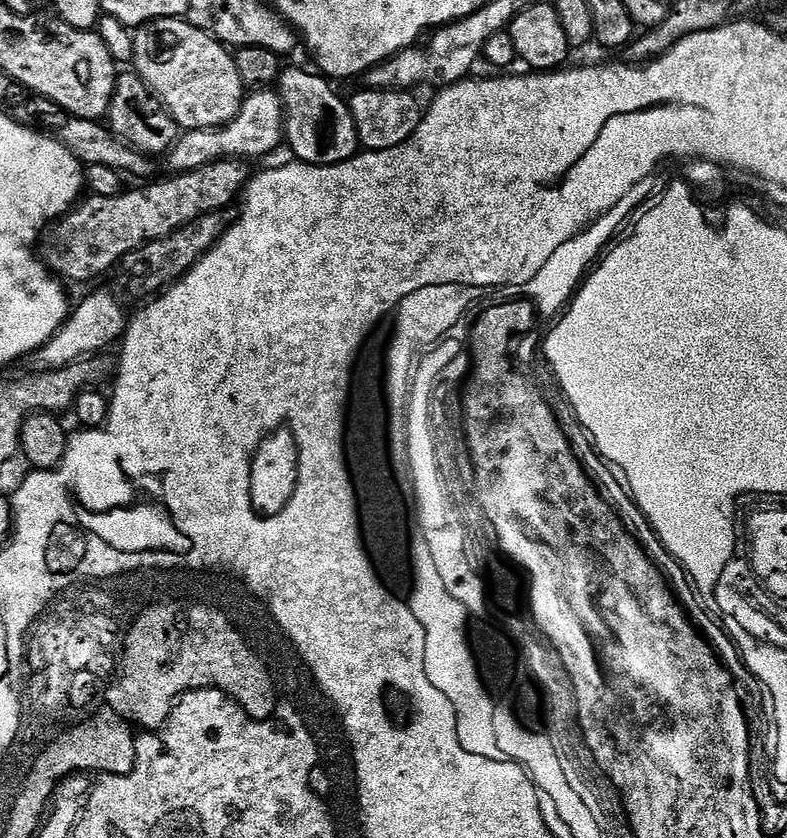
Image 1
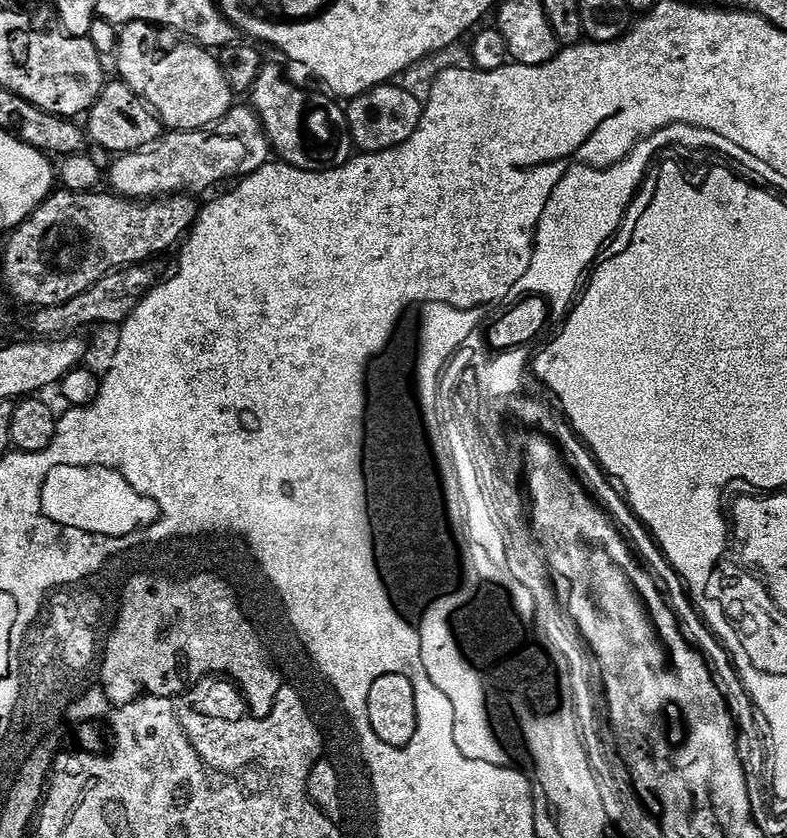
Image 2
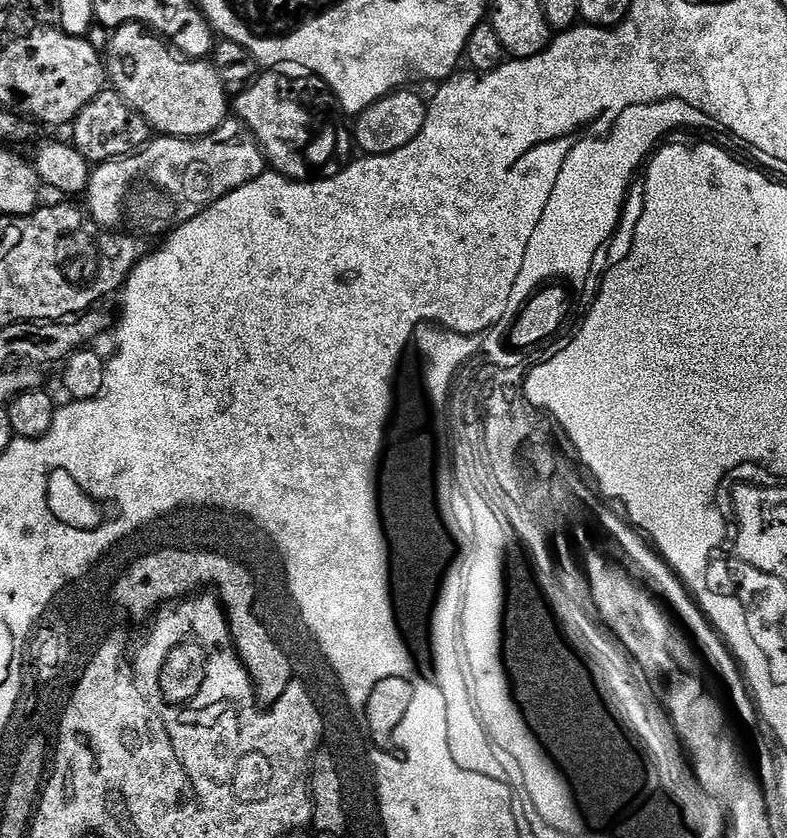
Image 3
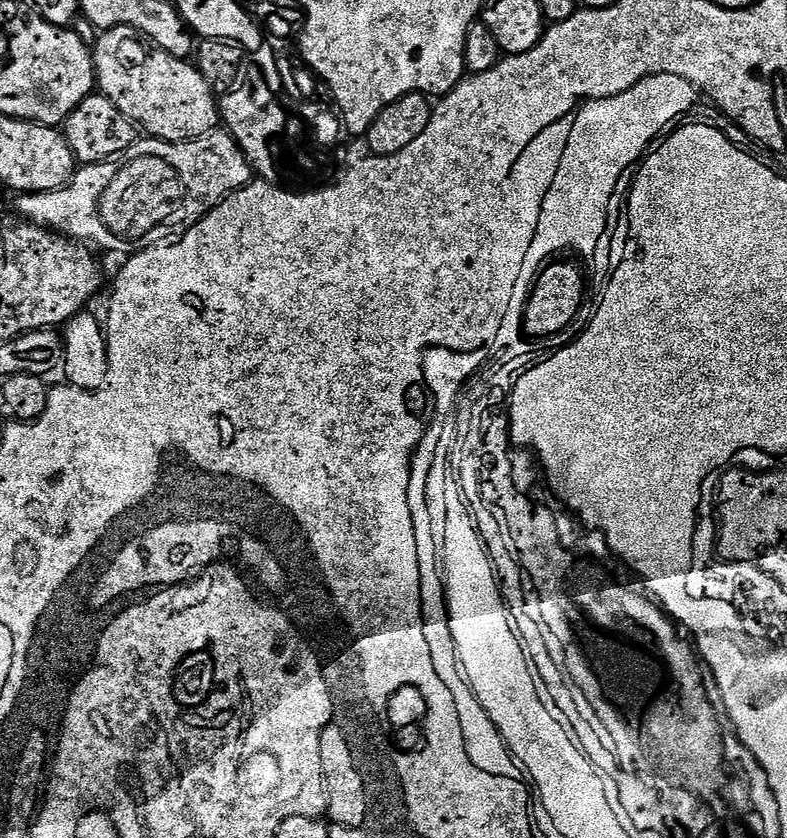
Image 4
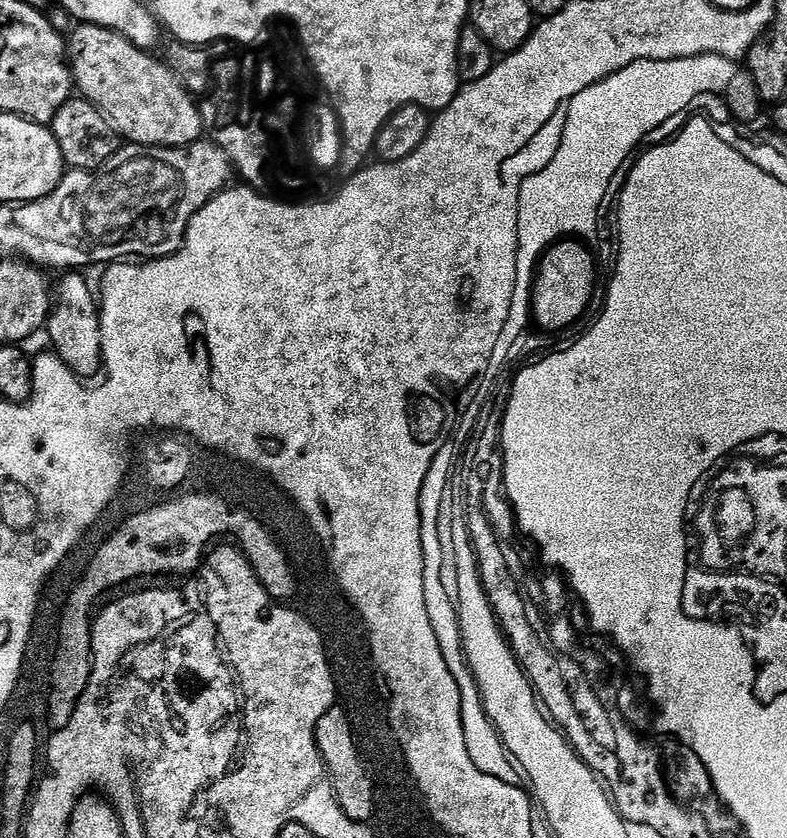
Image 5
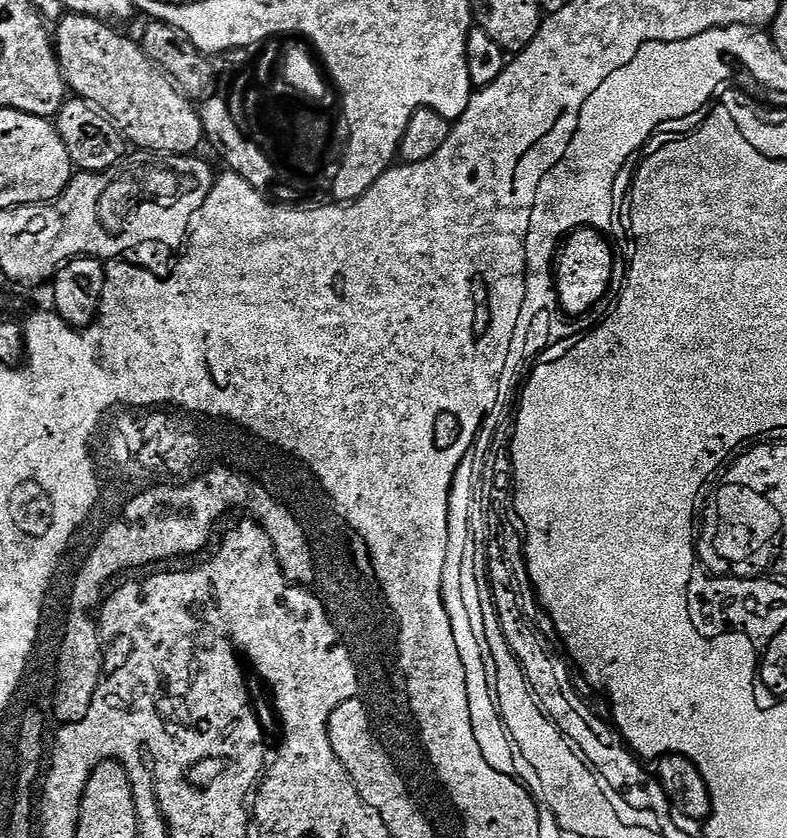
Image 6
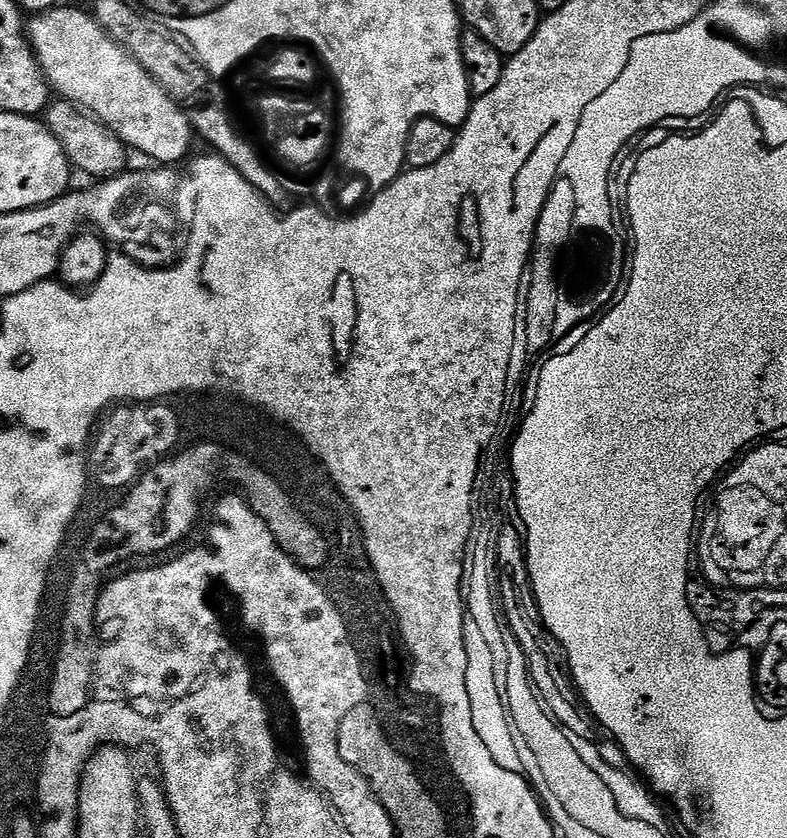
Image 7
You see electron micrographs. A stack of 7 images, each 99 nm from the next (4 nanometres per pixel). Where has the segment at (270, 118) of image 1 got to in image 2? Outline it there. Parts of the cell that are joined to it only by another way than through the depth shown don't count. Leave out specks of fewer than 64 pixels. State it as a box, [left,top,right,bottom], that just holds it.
[106,106,272,200]

